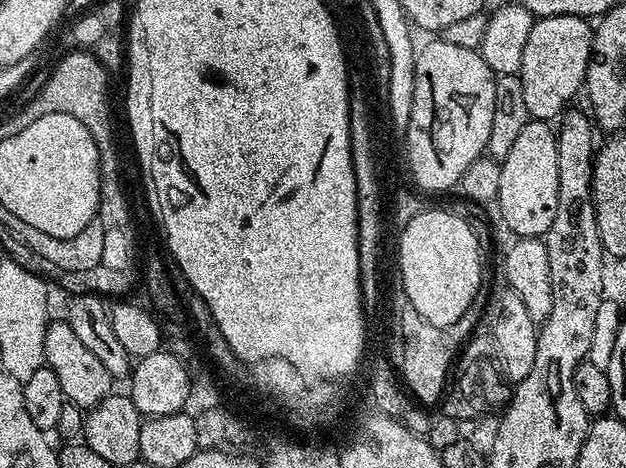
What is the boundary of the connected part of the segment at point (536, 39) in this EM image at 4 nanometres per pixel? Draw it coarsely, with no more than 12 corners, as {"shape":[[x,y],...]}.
{"shape":[[534,19],[520,70],[534,120],[553,122],[585,87],[595,28]]}

